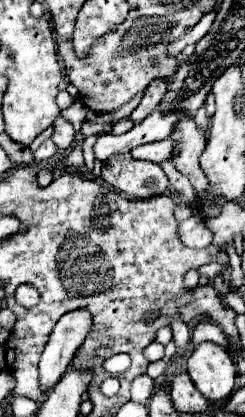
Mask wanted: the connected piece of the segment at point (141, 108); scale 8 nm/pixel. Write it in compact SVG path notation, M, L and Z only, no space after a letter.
M156 78L156 80L152 80L152 82L148 84L146 92L144 92L142 102L140 102L140 104L136 106L136 110L130 114L130 120L132 120L134 124L140 124L140 122L148 116L148 112L152 112L152 108L156 108L156 104L160 104L160 100L162 100L162 96L164 96L166 90L168 90L168 80L166 80L166 78Z

